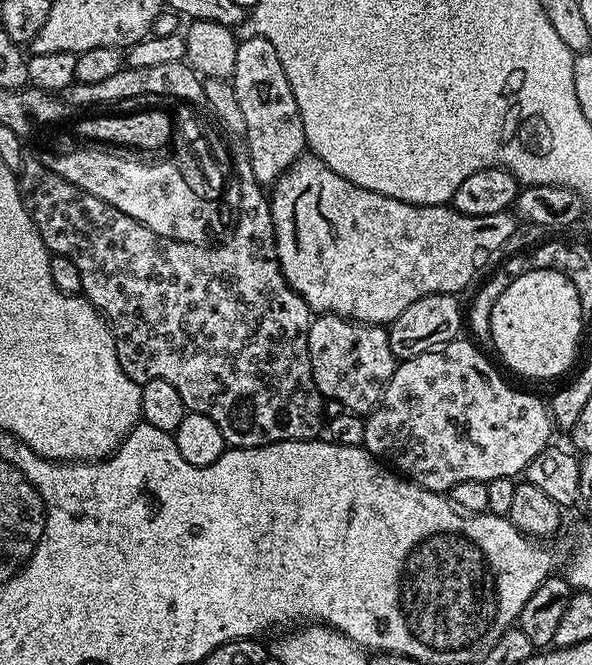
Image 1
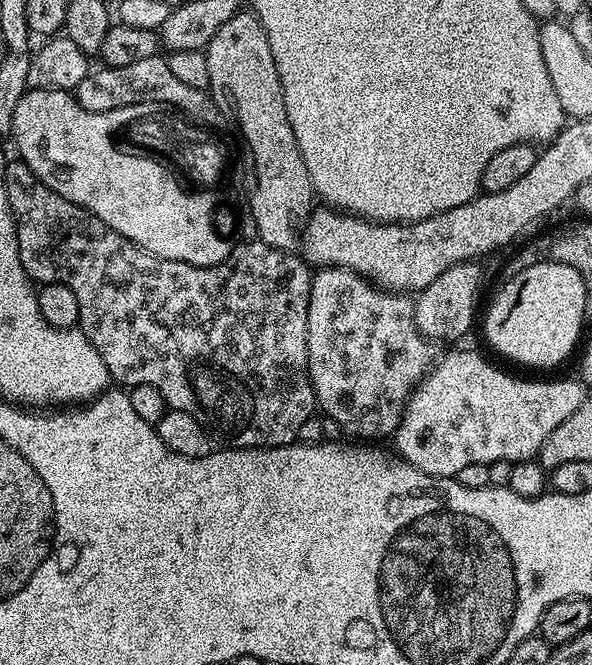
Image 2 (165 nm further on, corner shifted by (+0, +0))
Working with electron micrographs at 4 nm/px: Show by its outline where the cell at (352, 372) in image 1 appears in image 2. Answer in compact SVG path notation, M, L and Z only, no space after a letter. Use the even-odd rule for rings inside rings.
M321 268L312 277L310 286L310 306L308 307L308 373L312 379L312 389L316 395L316 402L319 411L325 417L334 422L338 422L341 433L350 435L360 442L384 442L387 438L395 437L396 427L400 425L400 419L404 413L404 408L408 405L408 398L417 384L428 374L428 369L434 363L432 356L433 345L420 333L418 326L414 322L414 304L407 295L399 292L390 292L382 288L377 288L363 276L352 272L349 268Z

